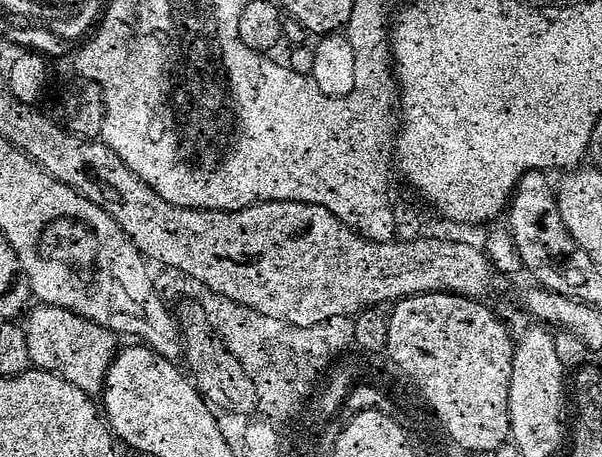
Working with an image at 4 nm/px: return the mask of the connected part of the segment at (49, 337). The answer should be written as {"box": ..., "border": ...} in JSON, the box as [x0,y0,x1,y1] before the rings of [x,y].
{"box":[24,303,118,399],"border":[[[43,303],[33,304],[24,325],[26,347],[30,347],[30,359],[37,369],[58,375],[78,387],[78,391],[96,399],[104,392],[104,380],[113,357],[118,352],[117,334],[98,323],[88,321],[68,309]]]}

